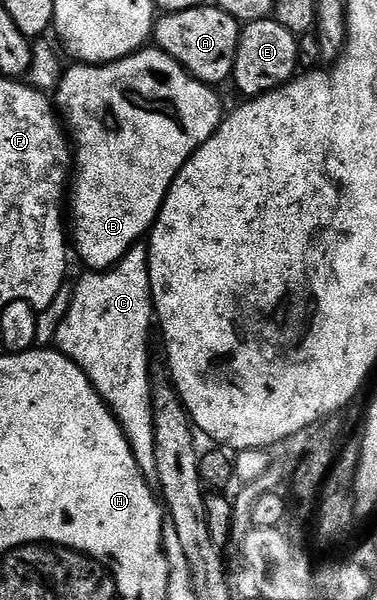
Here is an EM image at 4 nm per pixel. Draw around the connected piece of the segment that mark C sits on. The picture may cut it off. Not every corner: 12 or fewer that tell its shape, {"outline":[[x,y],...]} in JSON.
{"outline":[[146,242],[88,270],[55,331],[155,473]]}

